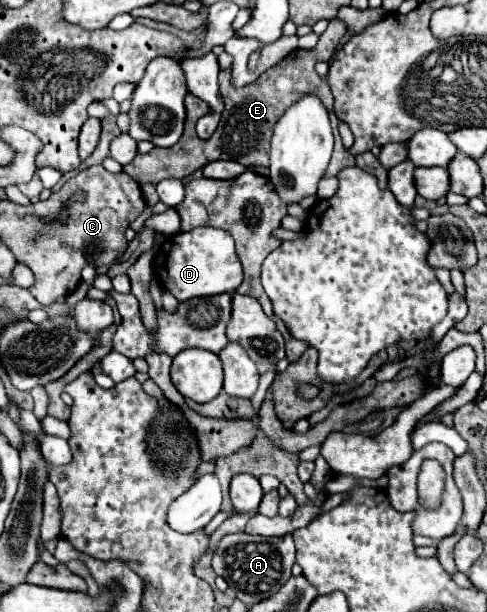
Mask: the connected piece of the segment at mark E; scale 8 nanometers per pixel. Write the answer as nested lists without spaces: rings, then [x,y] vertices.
[[[331,19],[327,31],[319,37],[319,43],[315,49],[309,49],[309,51],[295,49],[279,65],[273,65],[257,81],[253,81],[251,85],[245,85],[241,89],[231,85],[231,71],[229,69],[221,71],[219,73],[219,87],[221,87],[221,95],[225,95],[225,111],[221,115],[221,121],[219,121],[219,127],[215,129],[215,133],[205,141],[197,137],[197,133],[195,133],[195,121],[197,121],[195,107],[199,107],[199,105],[193,103],[193,95],[189,93],[185,97],[185,109],[187,109],[185,131],[183,131],[183,137],[177,141],[177,145],[173,145],[169,149],[153,147],[149,153],[143,153],[143,155],[139,153],[127,167],[123,167],[123,171],[131,179],[135,179],[137,183],[157,185],[163,179],[173,179],[173,177],[185,179],[191,173],[195,173],[197,169],[203,169],[211,161],[237,161],[245,167],[251,167],[251,165],[267,167],[267,161],[269,161],[267,149],[269,149],[269,141],[271,141],[271,129],[279,121],[279,117],[293,103],[299,101],[299,97],[305,97],[307,93],[317,95],[327,111],[333,109],[331,89],[329,89],[327,81],[317,75],[315,63],[333,59],[345,31],[347,29],[339,19]]]

